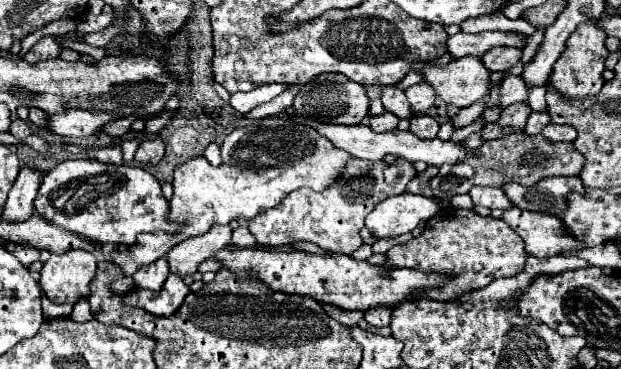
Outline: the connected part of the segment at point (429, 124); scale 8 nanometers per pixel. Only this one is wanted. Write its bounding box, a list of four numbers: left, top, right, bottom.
[410,114,438,140]

